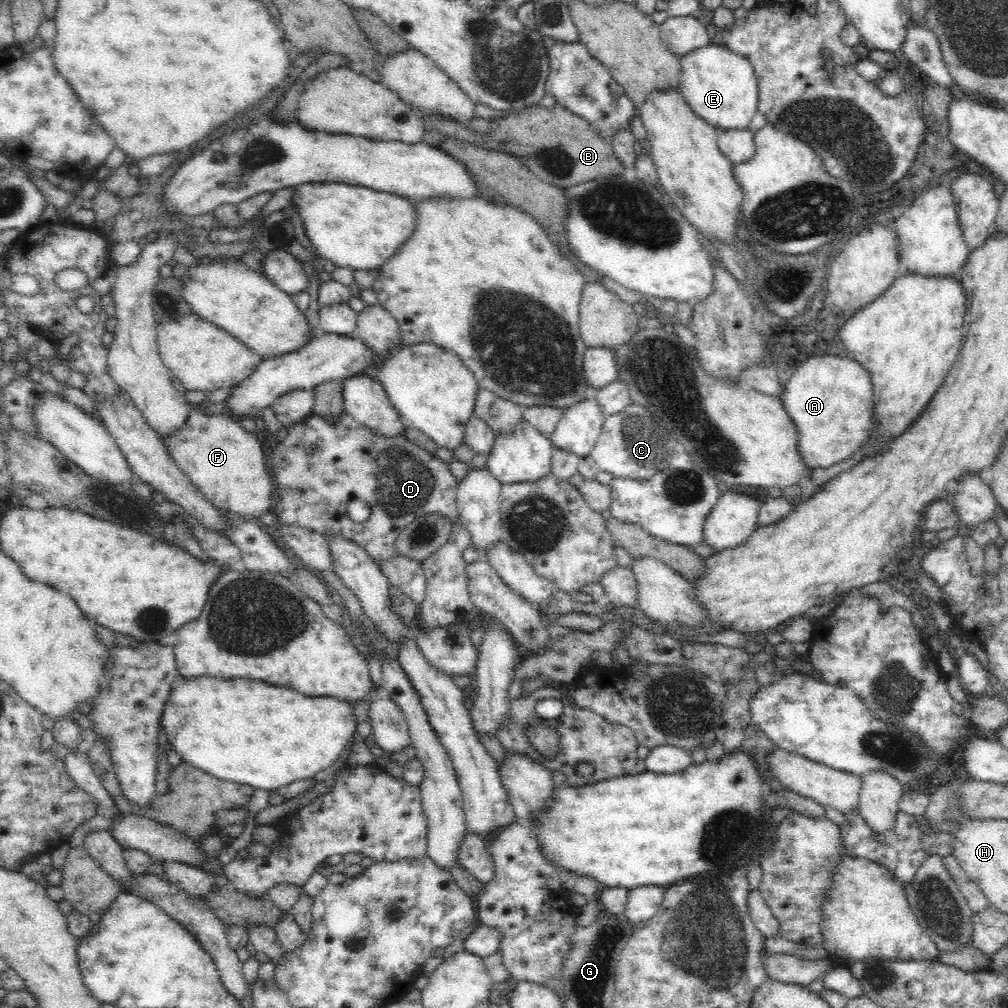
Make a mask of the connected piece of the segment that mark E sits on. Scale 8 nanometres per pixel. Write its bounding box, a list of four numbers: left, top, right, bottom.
[680,41,758,129]

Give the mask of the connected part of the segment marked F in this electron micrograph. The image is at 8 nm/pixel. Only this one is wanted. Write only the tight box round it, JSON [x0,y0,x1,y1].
[165,407,275,521]

